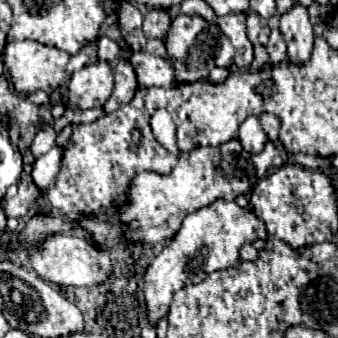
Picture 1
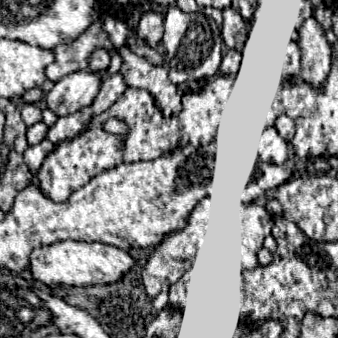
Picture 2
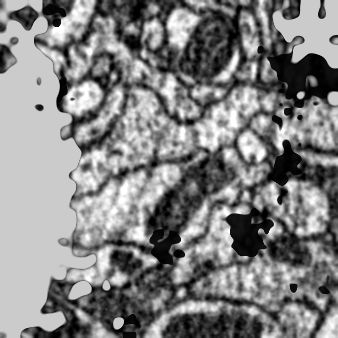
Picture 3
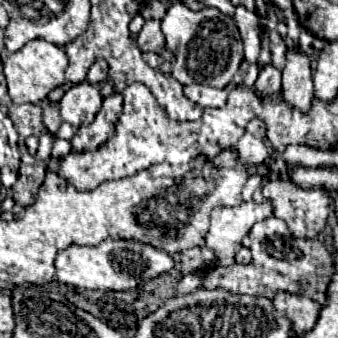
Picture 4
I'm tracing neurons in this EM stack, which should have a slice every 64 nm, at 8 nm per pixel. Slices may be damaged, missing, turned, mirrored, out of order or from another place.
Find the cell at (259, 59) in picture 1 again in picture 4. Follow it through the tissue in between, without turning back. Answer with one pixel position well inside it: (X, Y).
(247, 75)

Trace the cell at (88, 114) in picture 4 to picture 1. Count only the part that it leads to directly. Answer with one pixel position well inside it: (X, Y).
(91, 88)

